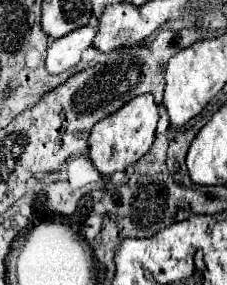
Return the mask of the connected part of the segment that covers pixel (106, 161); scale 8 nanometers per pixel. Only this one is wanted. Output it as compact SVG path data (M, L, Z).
M152 94L136 96L120 110L112 112L108 118L96 122L90 134L90 154L98 172L102 176L112 176L114 172L124 172L128 166L136 164L138 158L144 156L154 142L156 122L158 122L158 106Z

